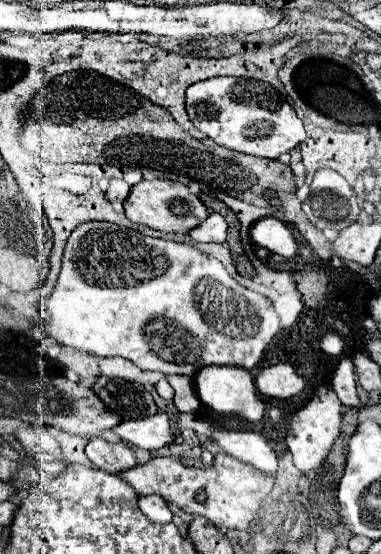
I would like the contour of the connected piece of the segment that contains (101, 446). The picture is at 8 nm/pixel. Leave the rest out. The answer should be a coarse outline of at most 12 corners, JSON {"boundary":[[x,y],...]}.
{"boundary":[[88,442],[86,456],[110,474],[134,468],[136,456],[124,442]]}

